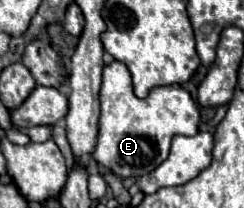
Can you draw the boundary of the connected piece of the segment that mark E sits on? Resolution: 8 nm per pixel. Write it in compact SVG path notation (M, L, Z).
M112 61L104 65L102 89L100 89L100 119L98 139L92 151L92 159L108 167L116 177L140 179L154 171L170 151L174 135L196 135L198 133L198 105L180 85L154 87L146 99L138 99L132 89L132 77L126 65Z

